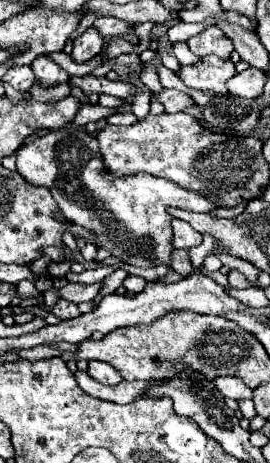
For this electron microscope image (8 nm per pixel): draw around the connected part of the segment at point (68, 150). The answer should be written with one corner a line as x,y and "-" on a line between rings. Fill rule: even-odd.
58,129
48,131
16,151
18,173
34,185
44,185
52,191
62,215
90,231
94,245
106,249
122,263
136,267
170,267
172,263
172,227
166,207
174,205
188,211
210,213
220,205
192,189
170,183
168,179
136,173
116,177
104,167
104,159
94,135
84,129

